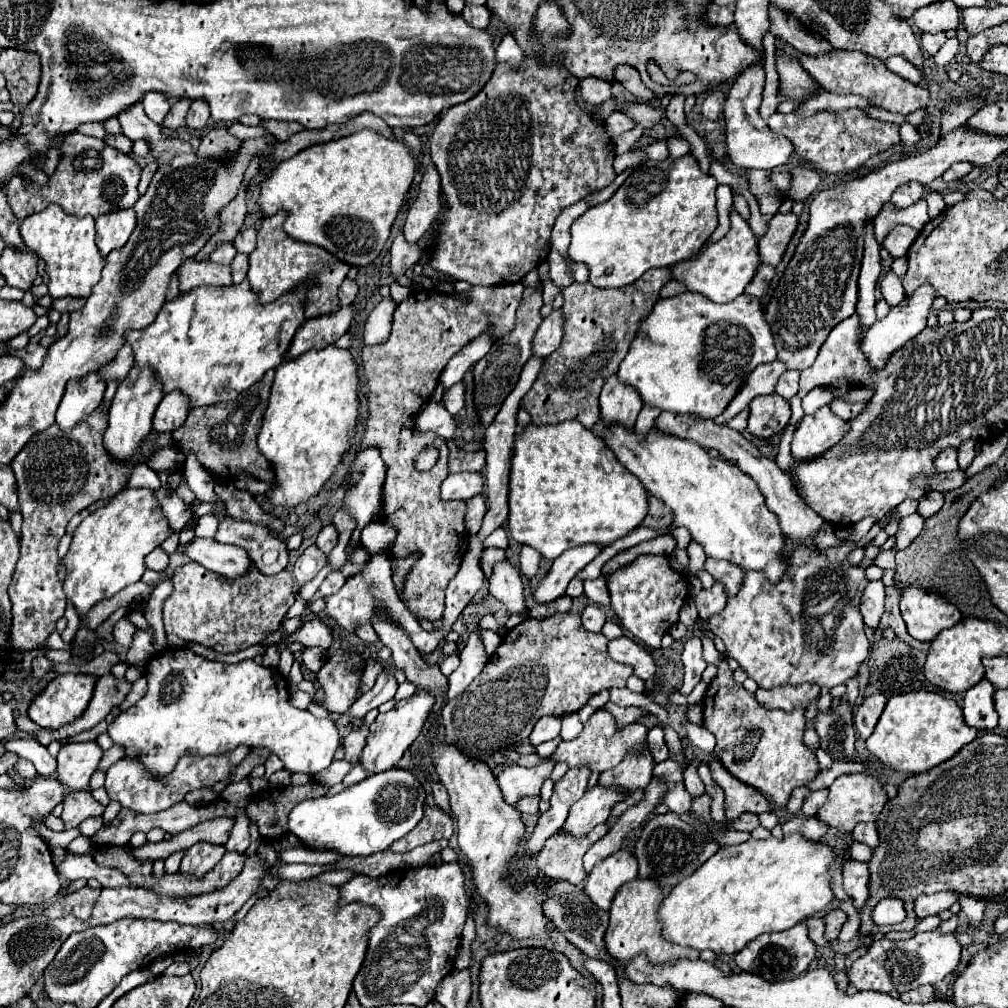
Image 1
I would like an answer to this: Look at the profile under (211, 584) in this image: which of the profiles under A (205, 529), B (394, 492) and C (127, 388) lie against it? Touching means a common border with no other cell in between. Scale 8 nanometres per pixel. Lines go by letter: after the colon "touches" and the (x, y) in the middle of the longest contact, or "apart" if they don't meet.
A: apart
B: apart
C: apart

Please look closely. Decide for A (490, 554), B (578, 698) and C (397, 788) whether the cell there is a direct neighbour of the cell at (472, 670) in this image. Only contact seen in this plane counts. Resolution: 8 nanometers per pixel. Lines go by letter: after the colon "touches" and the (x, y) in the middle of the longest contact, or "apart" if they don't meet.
A: apart
B: touches (472, 680)
C: apart

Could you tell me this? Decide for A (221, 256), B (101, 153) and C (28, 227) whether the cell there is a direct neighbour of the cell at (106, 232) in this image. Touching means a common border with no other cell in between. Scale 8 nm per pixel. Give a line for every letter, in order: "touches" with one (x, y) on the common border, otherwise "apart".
A: apart
B: touches (113, 211)
C: touches (95, 240)

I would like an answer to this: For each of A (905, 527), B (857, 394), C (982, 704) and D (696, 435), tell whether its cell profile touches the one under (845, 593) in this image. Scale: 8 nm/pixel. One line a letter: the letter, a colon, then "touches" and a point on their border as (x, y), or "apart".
A: apart
B: apart
C: apart
D: touches (806, 545)

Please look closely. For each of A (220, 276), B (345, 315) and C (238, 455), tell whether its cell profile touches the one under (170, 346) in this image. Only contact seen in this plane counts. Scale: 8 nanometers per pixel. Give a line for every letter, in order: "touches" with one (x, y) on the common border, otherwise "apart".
A: touches (206, 285)
B: touches (292, 339)
C: touches (222, 401)

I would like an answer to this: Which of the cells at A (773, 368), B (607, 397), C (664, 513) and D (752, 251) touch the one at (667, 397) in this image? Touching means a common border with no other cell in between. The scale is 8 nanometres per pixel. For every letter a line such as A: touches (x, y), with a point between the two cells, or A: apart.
A: touches (743, 384)
B: touches (632, 387)
C: apart
D: touches (711, 299)

